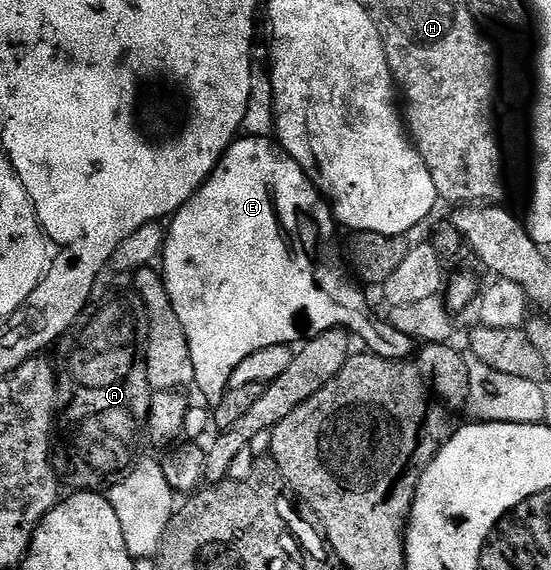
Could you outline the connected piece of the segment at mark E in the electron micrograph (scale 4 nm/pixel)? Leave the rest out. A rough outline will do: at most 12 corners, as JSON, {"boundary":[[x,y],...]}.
{"boundary":[[235,139],[160,271],[213,406],[264,350],[370,313],[334,213],[281,143]]}

